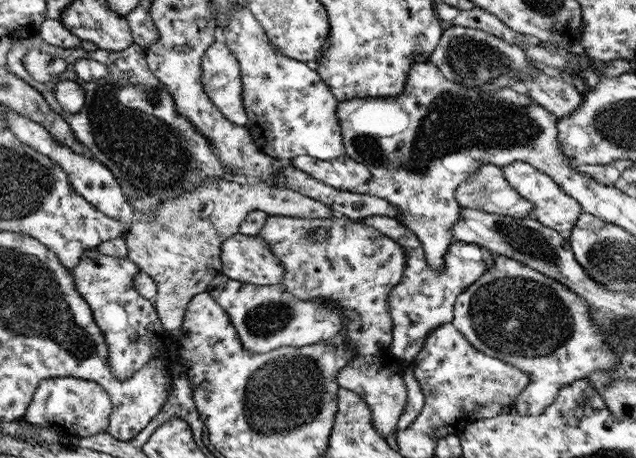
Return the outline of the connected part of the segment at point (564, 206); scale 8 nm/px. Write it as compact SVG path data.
M515 162L503 166L502 169L503 175L506 176L510 185L518 190L524 198L527 198L527 201L534 203L535 211L529 217L540 221L542 225L549 226L550 229L557 230L559 234L563 235L563 238L569 239L572 229L578 223L578 217L583 213L582 205L579 205L579 202L570 194L567 194L554 178L537 170L529 162Z

